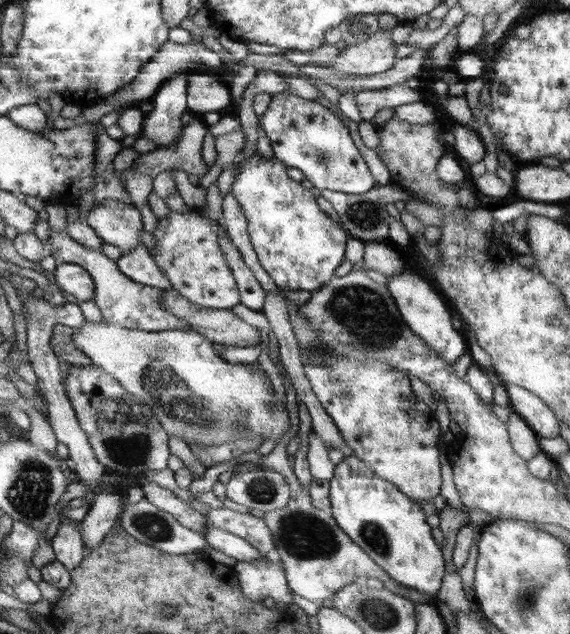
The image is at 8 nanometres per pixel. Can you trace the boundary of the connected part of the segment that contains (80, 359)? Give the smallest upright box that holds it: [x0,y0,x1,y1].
[50,324,95,367]

